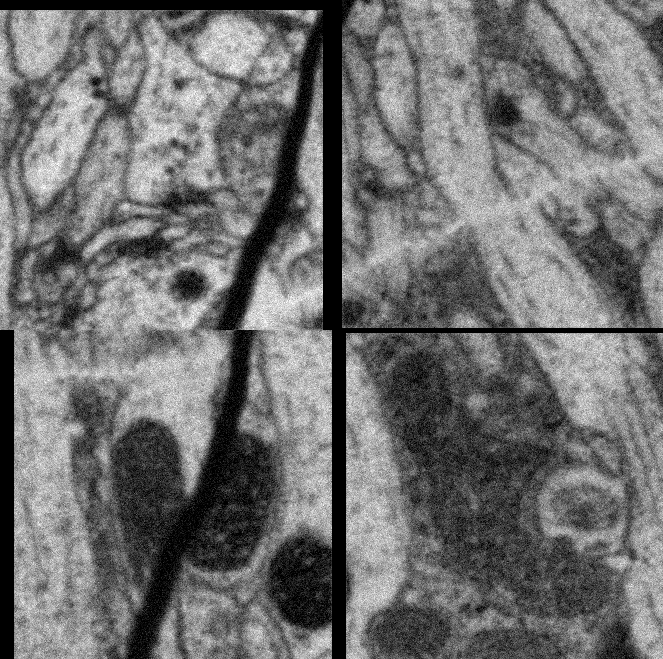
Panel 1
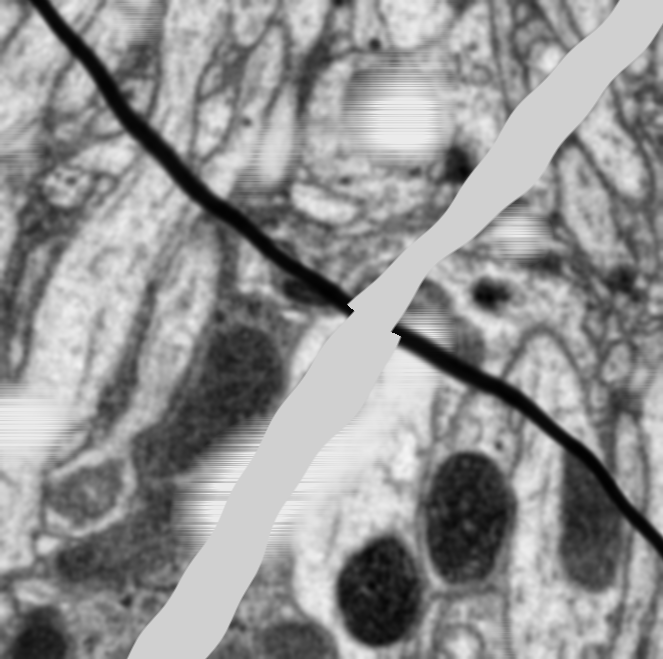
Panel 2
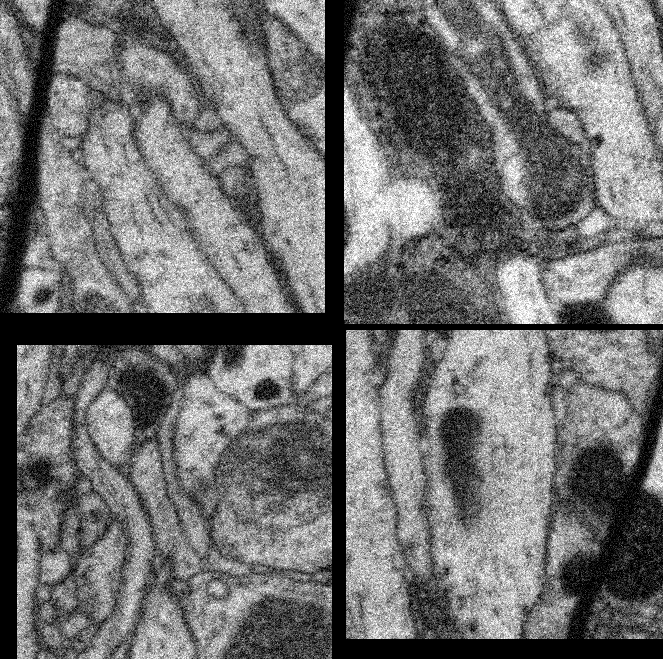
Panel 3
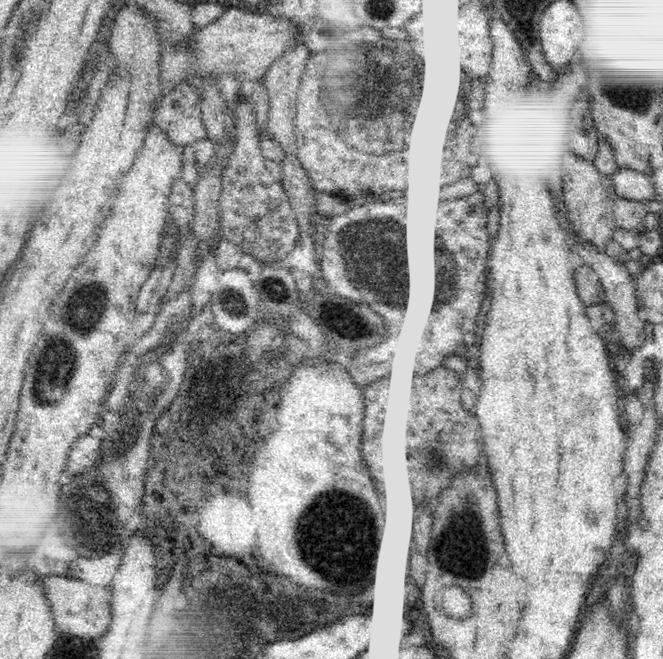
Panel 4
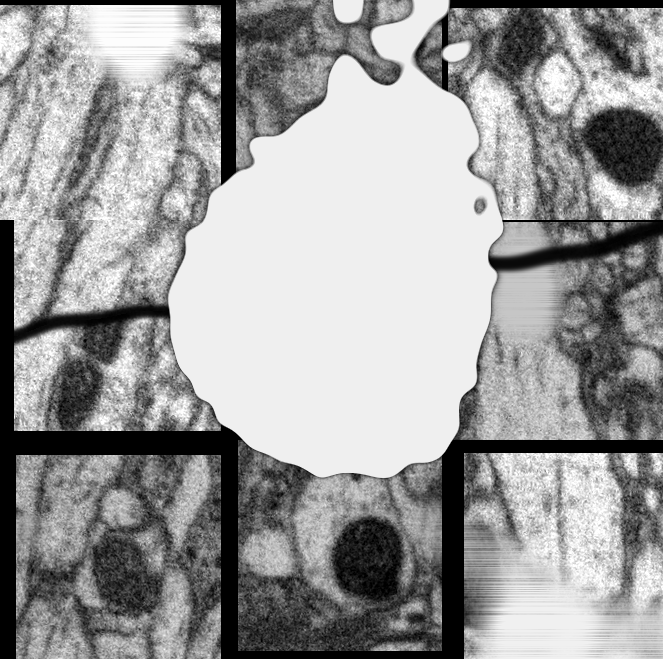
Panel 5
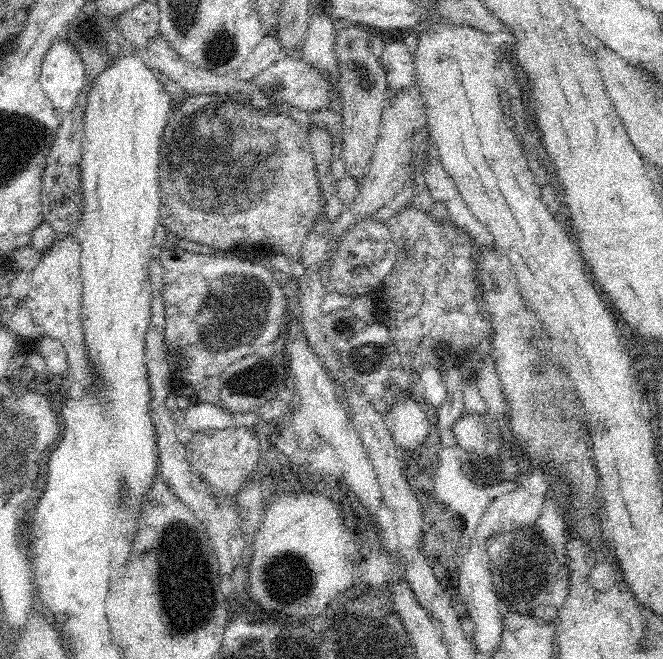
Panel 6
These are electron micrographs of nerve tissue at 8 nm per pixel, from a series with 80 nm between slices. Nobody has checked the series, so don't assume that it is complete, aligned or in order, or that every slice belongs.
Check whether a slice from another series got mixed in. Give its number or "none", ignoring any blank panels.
none

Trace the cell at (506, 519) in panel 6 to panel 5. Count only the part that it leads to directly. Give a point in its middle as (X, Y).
(119, 508)

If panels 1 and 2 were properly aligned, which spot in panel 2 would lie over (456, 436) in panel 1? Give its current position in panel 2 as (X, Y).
(211, 418)

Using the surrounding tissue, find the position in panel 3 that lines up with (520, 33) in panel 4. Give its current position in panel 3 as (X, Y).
(153, 418)

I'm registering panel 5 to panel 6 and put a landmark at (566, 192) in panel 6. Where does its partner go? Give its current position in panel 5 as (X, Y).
(53, 216)

